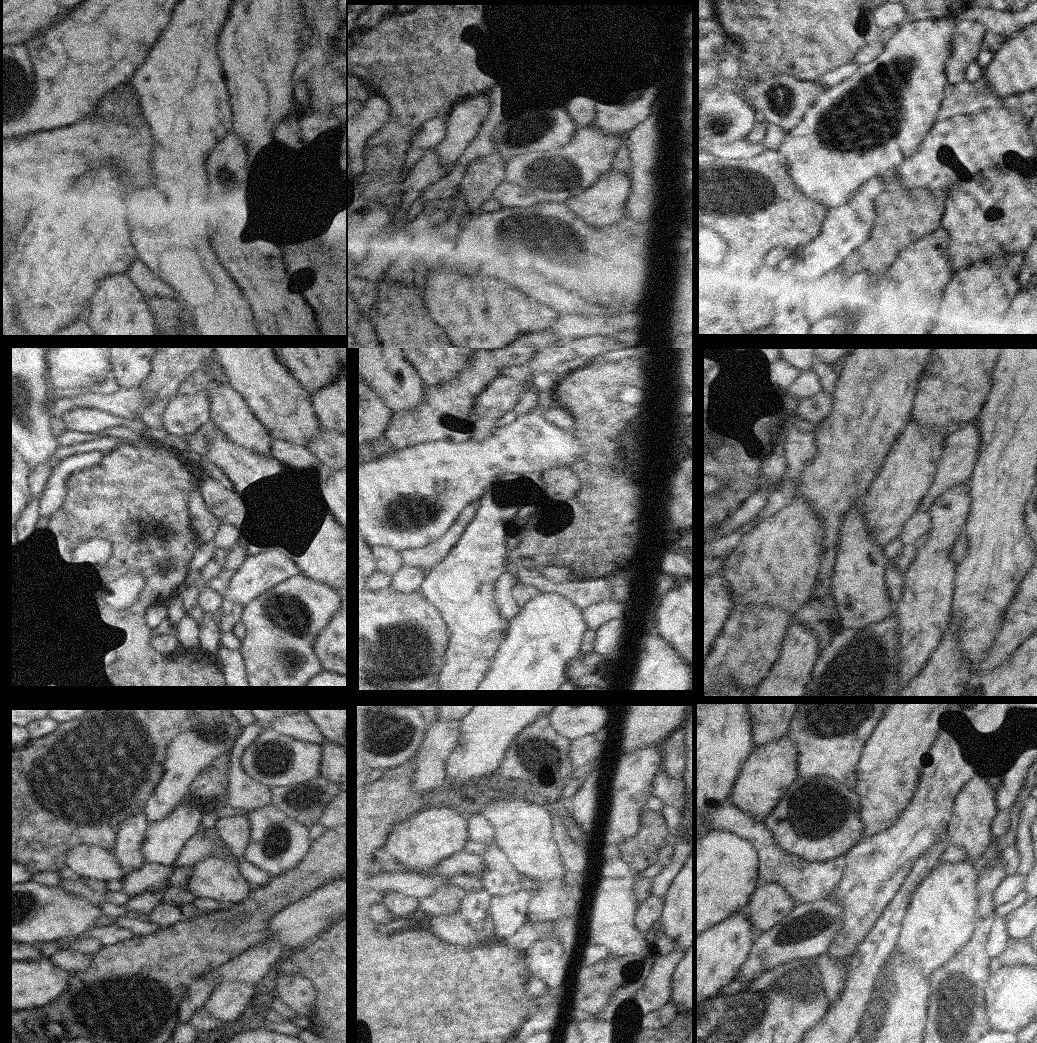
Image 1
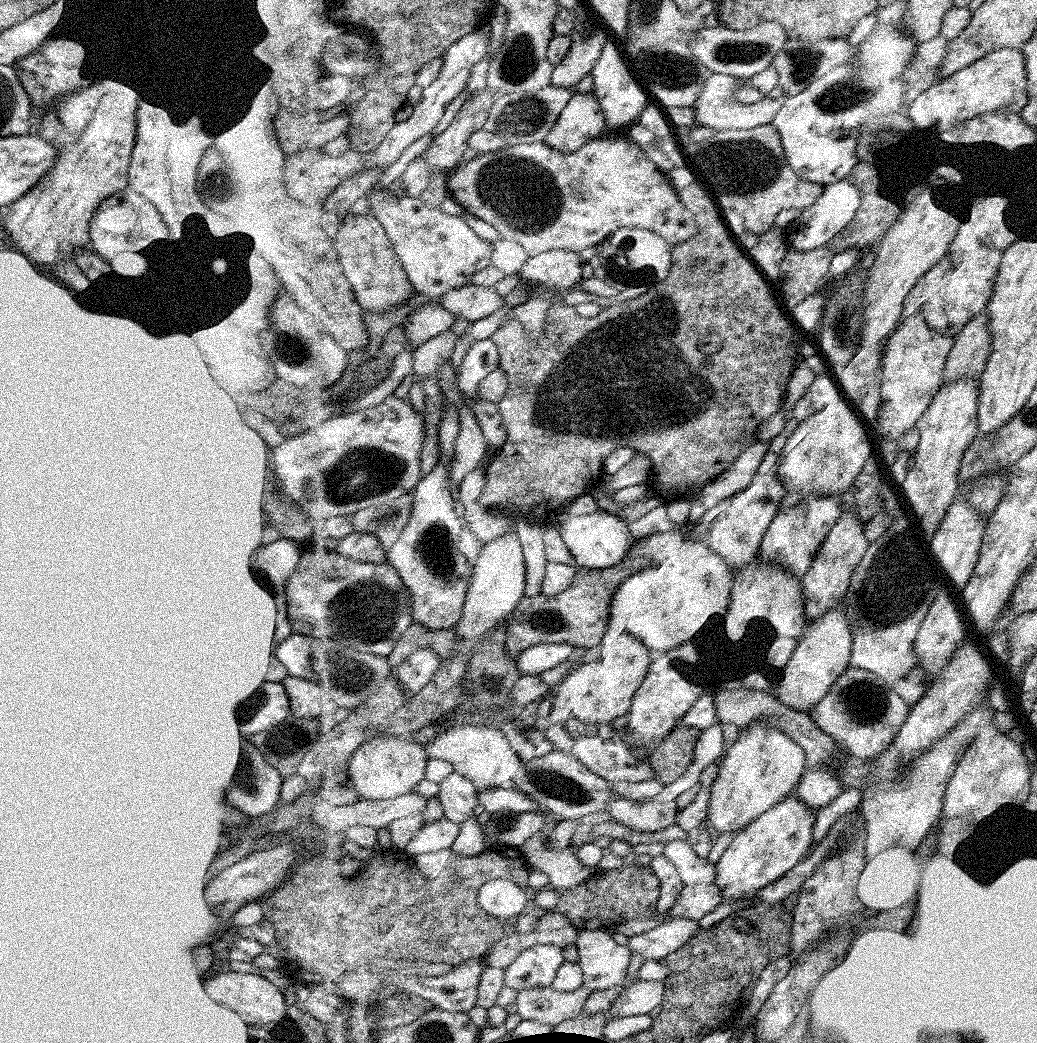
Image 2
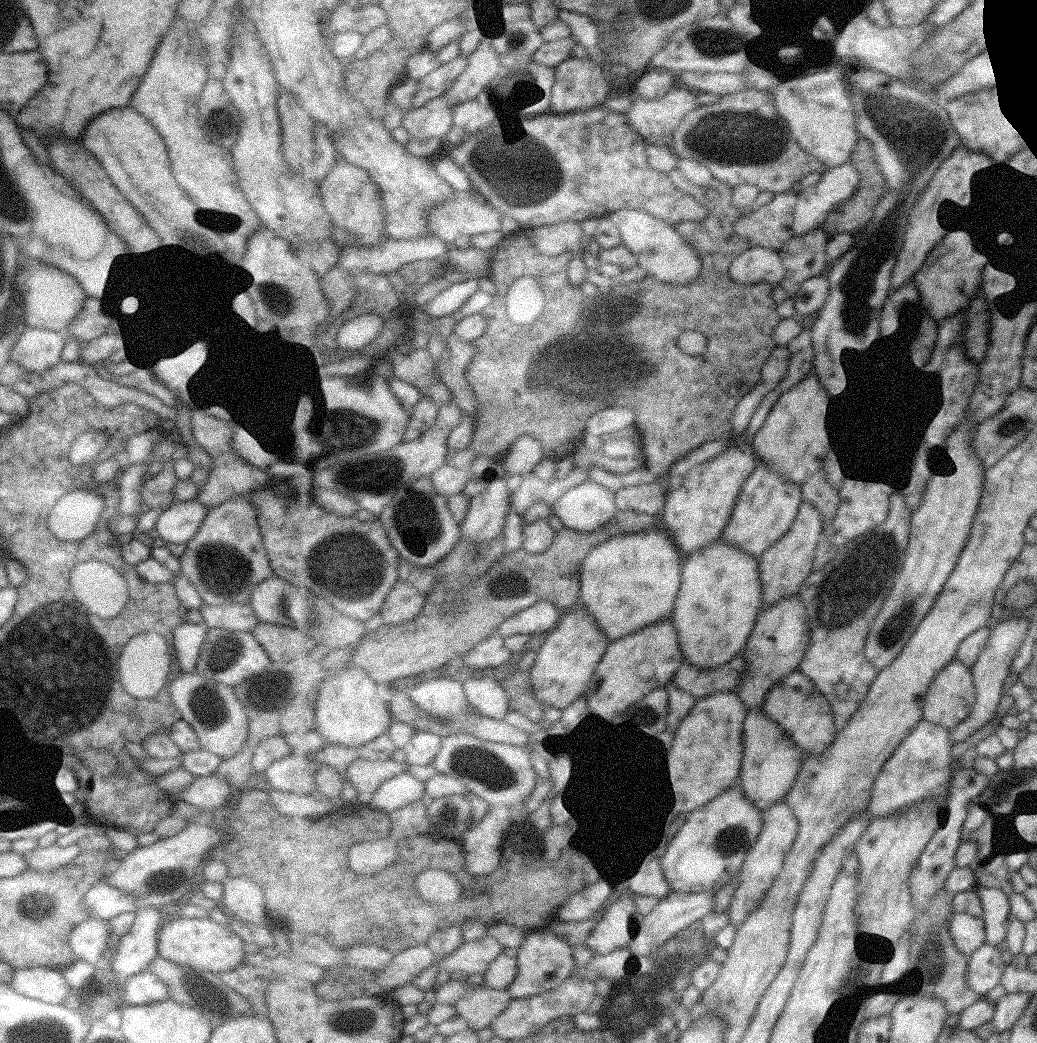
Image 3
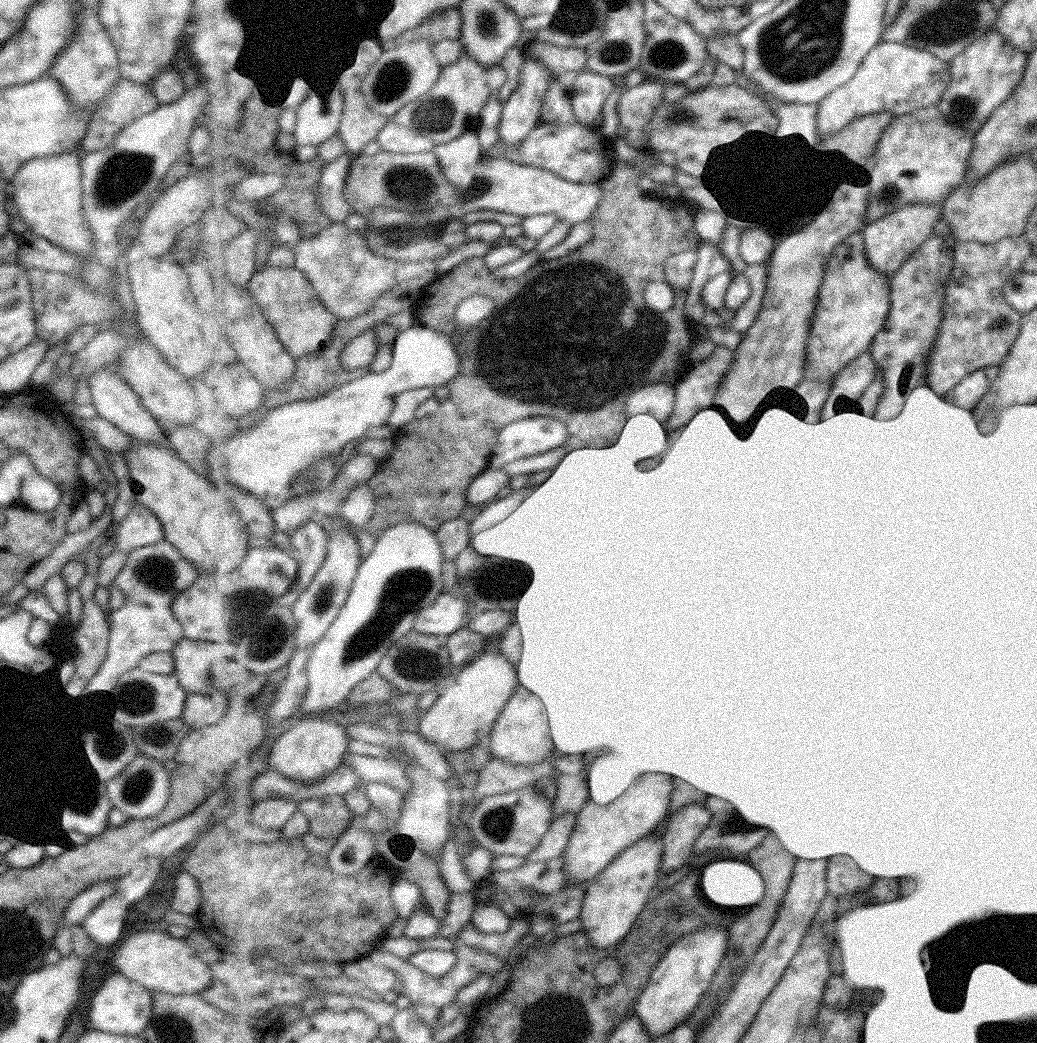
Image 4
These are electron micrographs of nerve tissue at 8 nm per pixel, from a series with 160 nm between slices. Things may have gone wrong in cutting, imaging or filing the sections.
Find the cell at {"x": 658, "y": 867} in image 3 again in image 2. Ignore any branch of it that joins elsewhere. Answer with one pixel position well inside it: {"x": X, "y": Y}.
{"x": 694, "y": 870}

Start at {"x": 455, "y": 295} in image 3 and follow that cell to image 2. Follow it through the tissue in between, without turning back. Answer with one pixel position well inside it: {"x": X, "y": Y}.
{"x": 485, "y": 329}

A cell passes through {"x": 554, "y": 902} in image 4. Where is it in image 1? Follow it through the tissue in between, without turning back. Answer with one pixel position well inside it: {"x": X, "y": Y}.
{"x": 658, "y": 992}

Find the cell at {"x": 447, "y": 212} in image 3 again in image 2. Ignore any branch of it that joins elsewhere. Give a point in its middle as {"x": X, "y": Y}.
{"x": 508, "y": 255}

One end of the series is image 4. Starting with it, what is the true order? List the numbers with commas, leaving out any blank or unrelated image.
4, 1, 2, 3

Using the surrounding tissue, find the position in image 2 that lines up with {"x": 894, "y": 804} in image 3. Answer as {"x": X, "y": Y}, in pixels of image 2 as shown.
{"x": 965, "y": 782}

